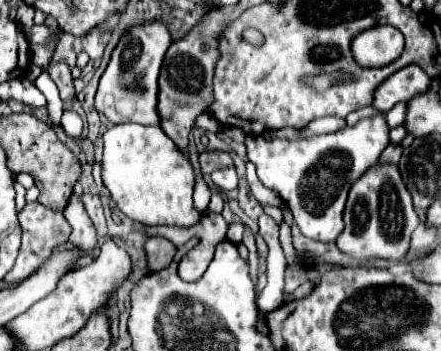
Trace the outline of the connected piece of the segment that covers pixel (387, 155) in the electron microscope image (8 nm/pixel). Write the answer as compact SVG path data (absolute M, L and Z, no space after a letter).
M388 145L384 151L382 151L382 155L380 155L380 161L384 161L384 163L398 163L398 159L400 159L400 155L402 155L402 147L400 145Z

